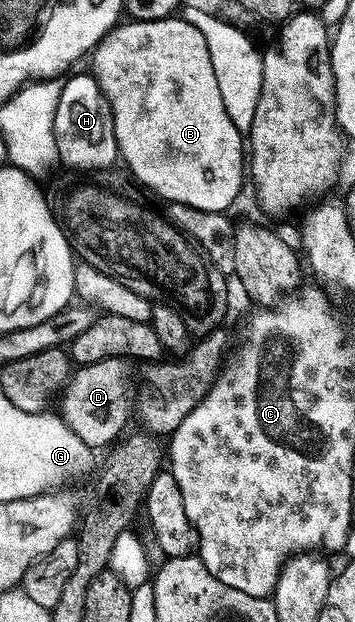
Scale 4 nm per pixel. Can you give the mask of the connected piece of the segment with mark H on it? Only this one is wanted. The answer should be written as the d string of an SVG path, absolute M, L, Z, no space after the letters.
M71 74L63 80L61 98L57 102L55 125L56 150L58 159L71 168L80 168L83 174L94 174L112 167L114 160L120 159L115 127L111 117L111 107L95 81L94 75L75 76Z

